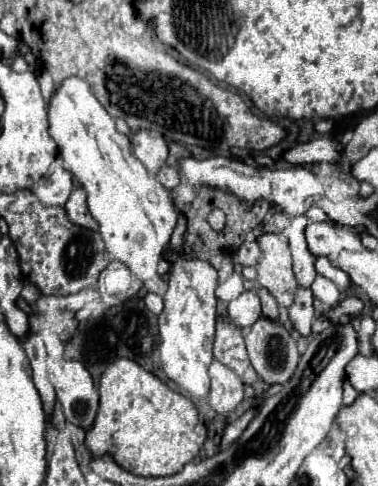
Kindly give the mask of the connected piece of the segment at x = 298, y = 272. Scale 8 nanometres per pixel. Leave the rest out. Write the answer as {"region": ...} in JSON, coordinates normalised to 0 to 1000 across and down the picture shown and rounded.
{"region":[[[788,467],[788,475],[767,475],[762,492],[767,492],[772,533],[778,533],[783,578],[794,582],[794,591],[815,591],[815,586],[825,586],[825,578],[836,570],[836,553],[831,553],[836,529],[815,516],[815,504],[810,504],[810,492],[804,492],[804,475],[794,467]]]}

